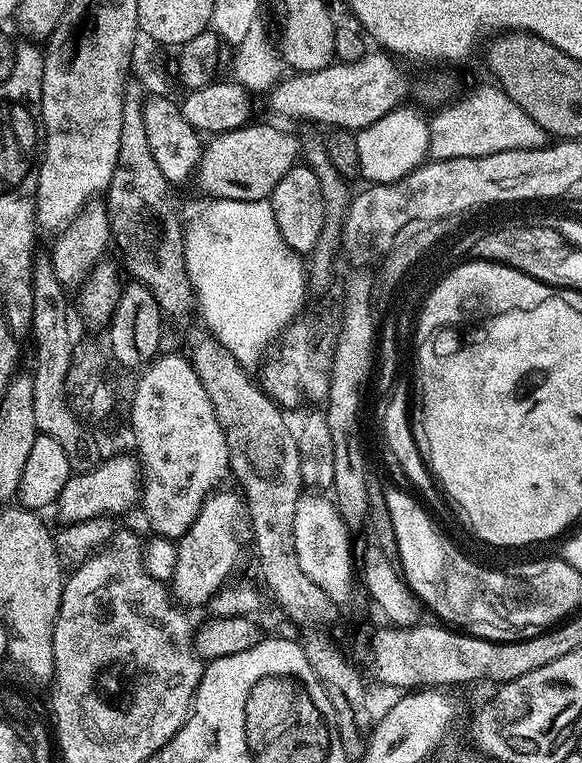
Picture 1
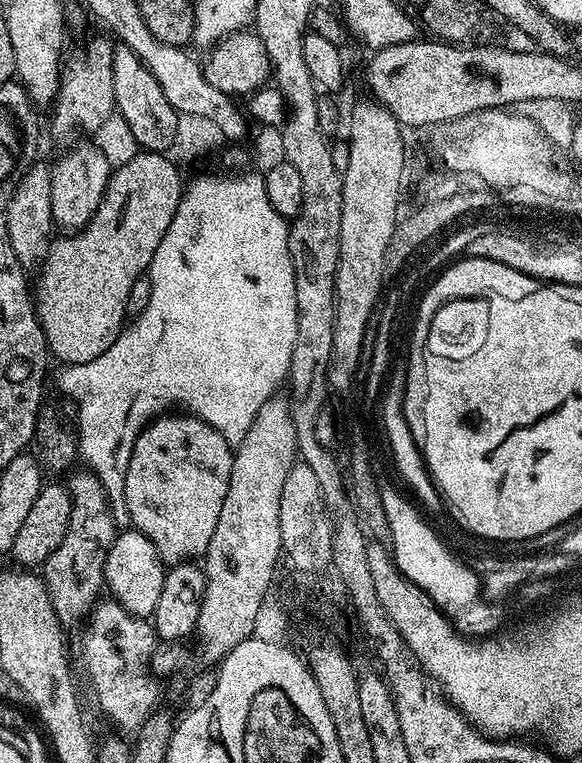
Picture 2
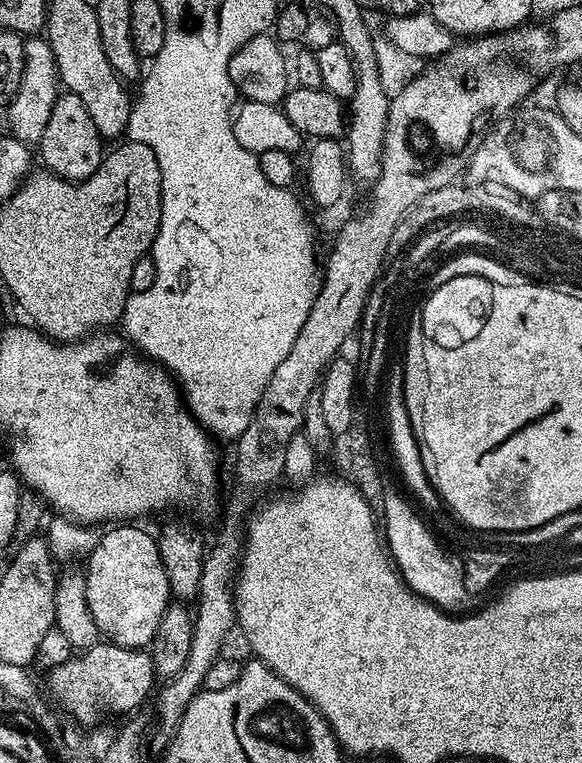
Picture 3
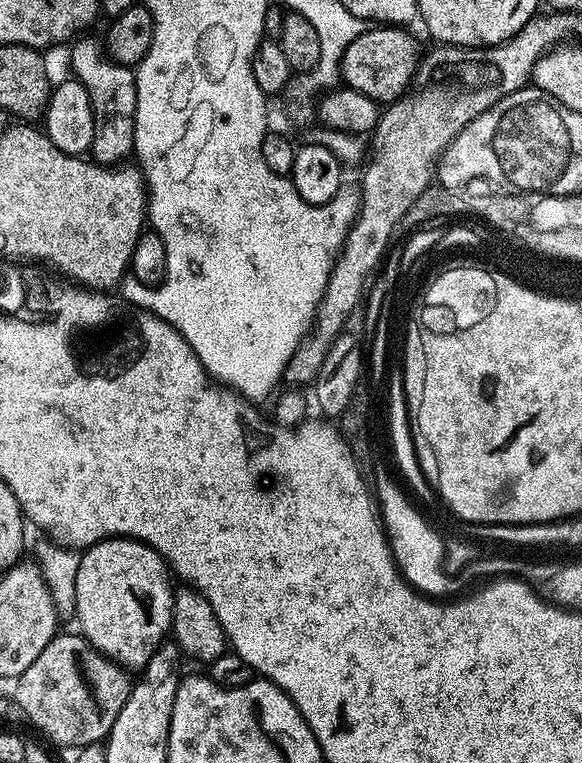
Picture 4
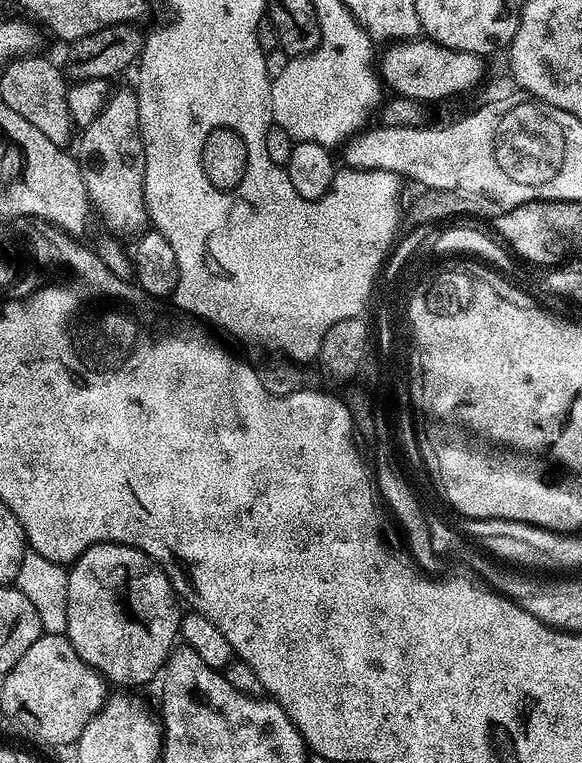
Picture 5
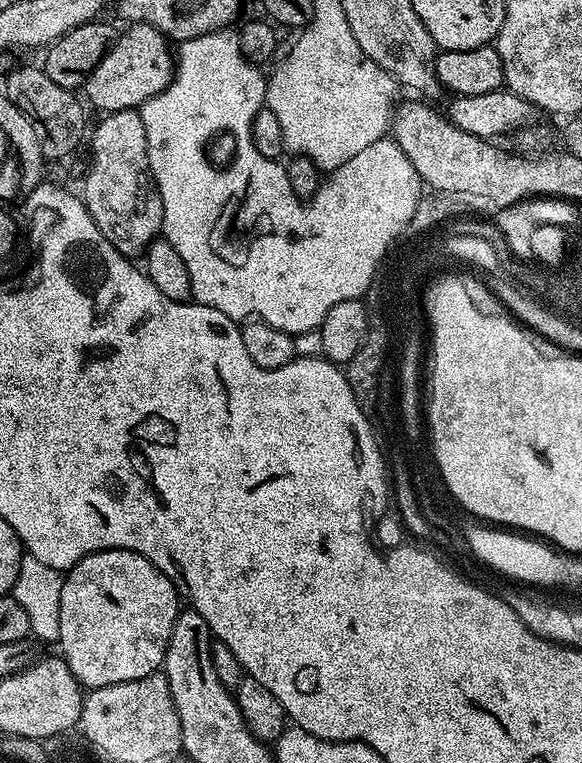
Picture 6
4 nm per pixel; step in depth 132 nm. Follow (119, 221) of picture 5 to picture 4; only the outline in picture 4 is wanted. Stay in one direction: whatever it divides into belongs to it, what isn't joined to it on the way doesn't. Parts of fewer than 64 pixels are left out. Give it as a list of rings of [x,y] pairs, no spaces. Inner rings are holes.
[[[80,38],[71,45],[72,72],[75,79],[86,86],[86,94],[90,94],[90,102],[94,110],[94,142],[90,149],[90,156],[97,164],[116,166],[134,152],[134,130],[136,121],[124,112],[115,112],[112,108],[136,107],[136,73],[131,67],[115,63],[108,59],[102,51],[101,45],[92,40]]]

